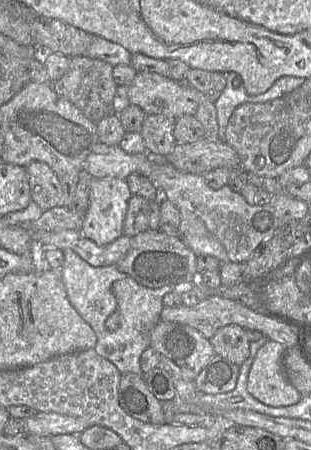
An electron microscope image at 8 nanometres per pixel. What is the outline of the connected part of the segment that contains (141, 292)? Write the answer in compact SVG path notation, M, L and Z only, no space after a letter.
M131 277L115 281L111 286L111 292L119 308L119 326L115 331L107 330L107 333L102 332L99 335L99 341L93 348L95 352L110 361L121 375L126 373L142 375L140 356L145 349L150 347L151 331L160 321L164 295L173 291L175 291L175 286L167 285L151 289L140 285Z

